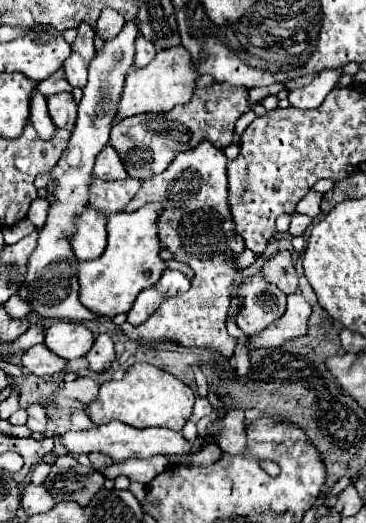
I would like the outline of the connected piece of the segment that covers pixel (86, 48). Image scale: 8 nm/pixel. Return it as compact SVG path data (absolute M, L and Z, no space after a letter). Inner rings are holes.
M81 23L77 27L77 39L71 45L71 55L65 61L63 69L65 69L65 77L73 87L85 87L87 85L87 67L91 63L91 59L95 57L95 49L93 49L93 37L95 31L91 27L87 27L87 23Z

